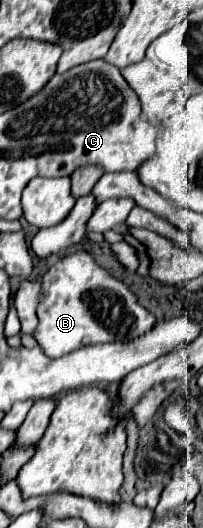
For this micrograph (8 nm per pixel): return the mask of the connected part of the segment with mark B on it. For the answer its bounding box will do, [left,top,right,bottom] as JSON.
[35,251,157,357]

